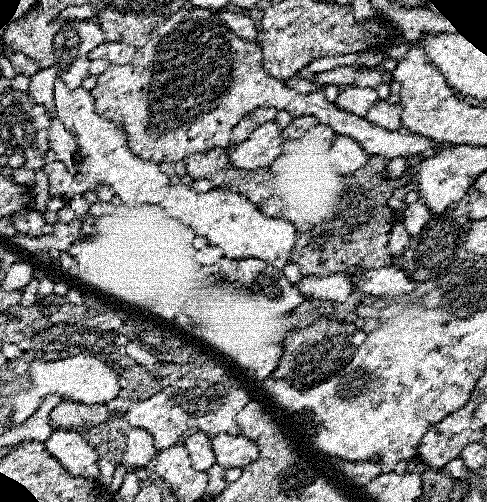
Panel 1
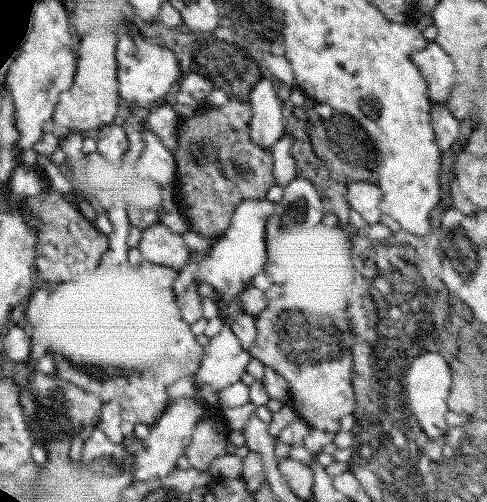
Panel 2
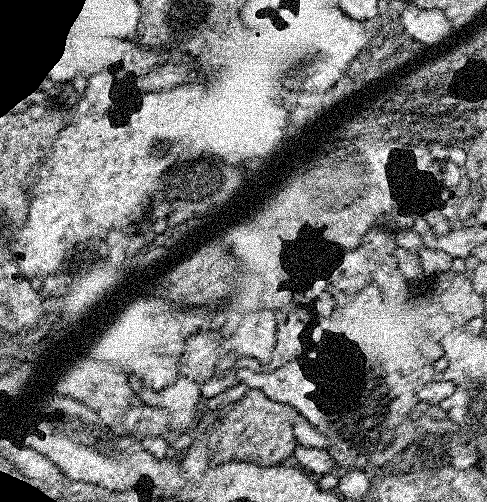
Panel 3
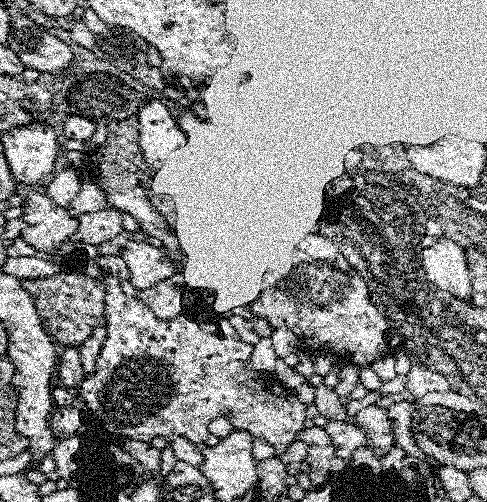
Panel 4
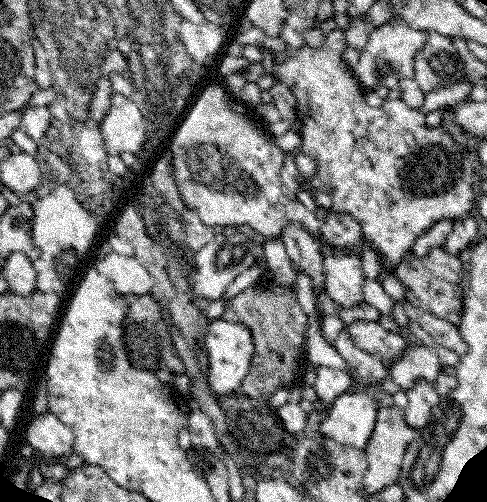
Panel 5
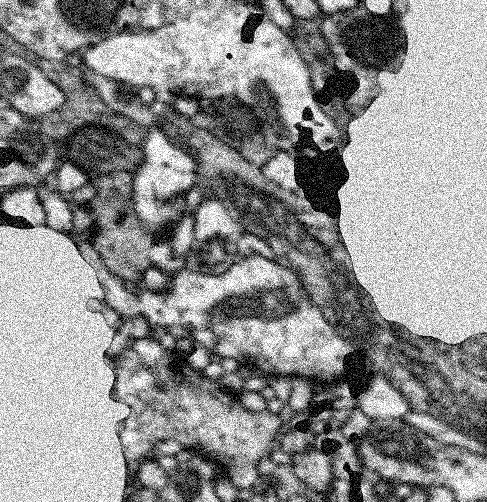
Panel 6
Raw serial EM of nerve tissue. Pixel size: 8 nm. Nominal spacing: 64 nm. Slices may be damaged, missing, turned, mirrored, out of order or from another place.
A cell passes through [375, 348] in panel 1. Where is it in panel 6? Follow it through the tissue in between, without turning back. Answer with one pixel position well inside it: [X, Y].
[208, 47]

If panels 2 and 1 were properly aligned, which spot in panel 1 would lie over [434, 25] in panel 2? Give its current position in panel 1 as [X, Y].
[407, 473]

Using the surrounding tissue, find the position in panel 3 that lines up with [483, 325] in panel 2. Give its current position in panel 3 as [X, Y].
[374, 43]

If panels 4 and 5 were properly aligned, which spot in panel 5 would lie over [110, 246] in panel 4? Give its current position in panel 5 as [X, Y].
[363, 310]

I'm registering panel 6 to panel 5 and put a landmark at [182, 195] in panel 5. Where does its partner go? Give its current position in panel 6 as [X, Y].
[287, 264]

